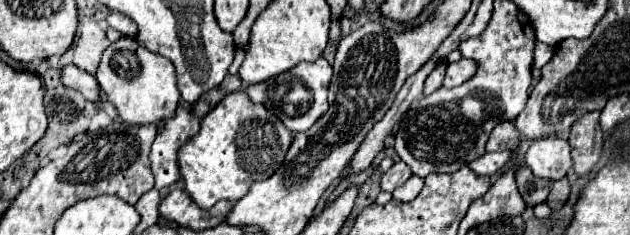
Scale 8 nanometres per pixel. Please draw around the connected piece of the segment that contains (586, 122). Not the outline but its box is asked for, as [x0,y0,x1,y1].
[569,112,603,176]

